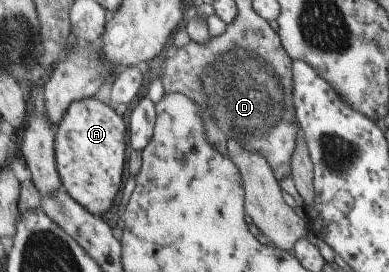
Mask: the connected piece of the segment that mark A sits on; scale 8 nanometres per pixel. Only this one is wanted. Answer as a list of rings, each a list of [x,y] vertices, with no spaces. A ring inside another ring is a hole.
[[[93,99],[72,101],[54,129],[55,168],[65,192],[86,211],[98,216],[112,207],[124,165],[126,125],[108,105]]]

